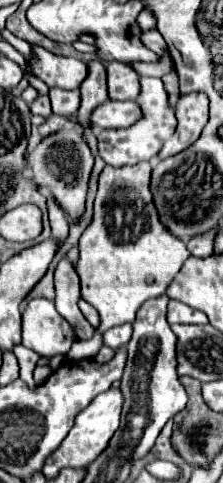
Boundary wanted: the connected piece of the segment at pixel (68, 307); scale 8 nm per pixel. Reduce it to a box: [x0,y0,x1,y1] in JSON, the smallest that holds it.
[55,260,97,340]

